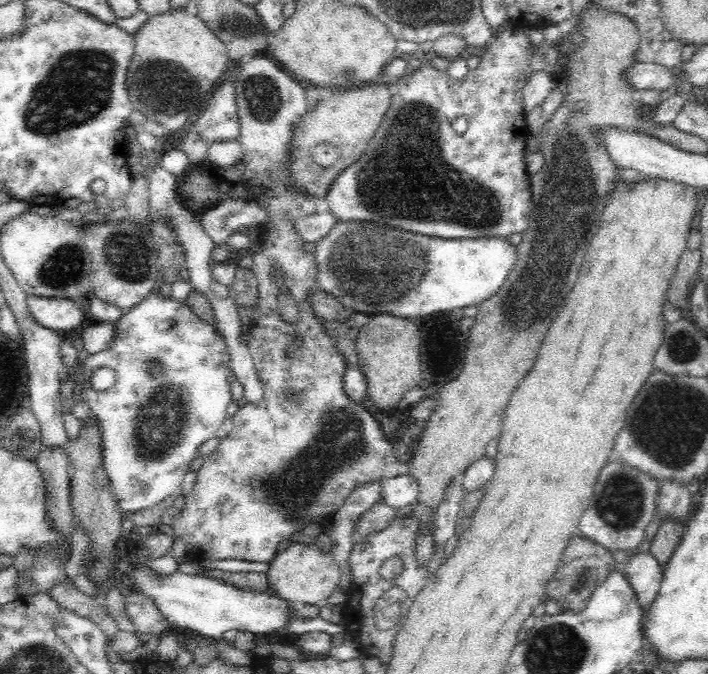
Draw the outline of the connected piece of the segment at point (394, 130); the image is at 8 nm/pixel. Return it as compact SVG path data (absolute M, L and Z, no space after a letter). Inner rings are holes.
M504 24L502 29L496 33L492 42L487 46L486 50L481 54L481 60L479 65L474 69L468 71L468 74L461 81L453 81L448 76L448 71L440 71L434 66L430 65L428 61L423 61L417 63L415 67L415 71L413 74L406 75L400 79L397 79L391 82L393 87L393 95L391 98L390 106L388 107L387 113L383 118L382 124L380 124L380 128L374 133L374 138L372 138L372 142L368 144L368 150L362 154L362 158L358 158L354 164L350 164L348 168L344 168L334 178L334 182L332 186L330 186L330 190L326 192L326 200L328 200L328 204L330 207L330 212L338 221L372 221L372 222L380 222L380 224L390 224L390 226L394 226L394 228L400 228L400 230L408 230L408 232L414 232L414 234L424 234L424 236L436 236L436 238L484 238L487 236L497 236L498 238L508 238L510 234L520 234L520 232L524 232L528 227L528 220L530 213L532 212L533 202L532 202L532 193L530 190L530 173L526 169L526 161L524 161L525 156L527 155L526 151L526 142L528 142L528 136L532 135L532 132L528 130L528 125L525 121L524 109L522 109L522 90L524 88L524 84L526 84L528 73L527 71L530 69L529 66L529 58L530 52L533 50L532 44L528 35L524 33L523 29L518 28L518 26L514 26L512 24ZM460 116L464 116L467 122L467 128L464 133L458 133L454 131L452 127L452 123L456 122Z

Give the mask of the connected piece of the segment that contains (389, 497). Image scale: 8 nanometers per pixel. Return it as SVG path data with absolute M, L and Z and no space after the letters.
M408 473L395 478L384 477L380 482L380 501L392 508L404 508L408 504L414 504L418 498L419 485Z

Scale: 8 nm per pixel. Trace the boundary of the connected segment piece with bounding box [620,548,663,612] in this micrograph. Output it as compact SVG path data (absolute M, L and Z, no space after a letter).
M637 548L630 551L630 557L626 564L620 567L626 579L629 580L632 589L636 591L636 599L638 605L642 607L644 612L657 599L658 591L663 577L663 570L658 564L658 561L652 556L649 551L640 551Z

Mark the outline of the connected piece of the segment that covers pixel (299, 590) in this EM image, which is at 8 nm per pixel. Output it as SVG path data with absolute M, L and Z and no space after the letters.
M295 540L269 562L266 573L270 588L284 600L293 602L296 606L320 606L339 585L340 569L334 563L331 551L320 551L314 543L307 545Z

